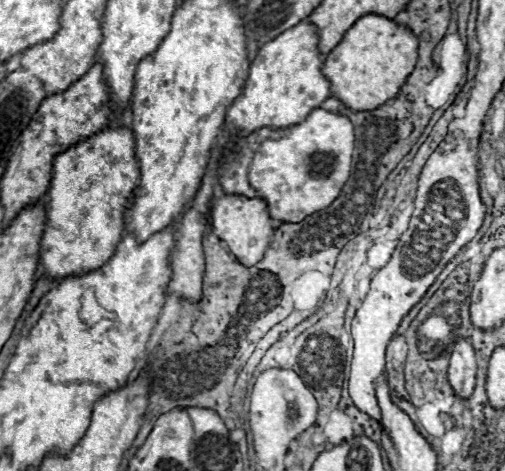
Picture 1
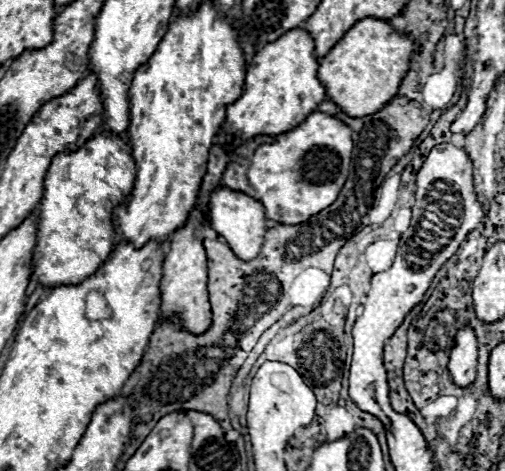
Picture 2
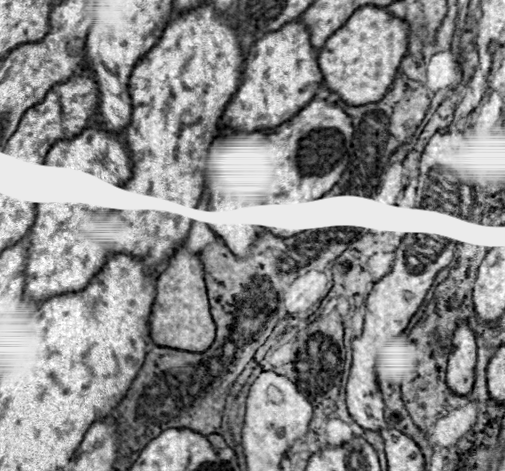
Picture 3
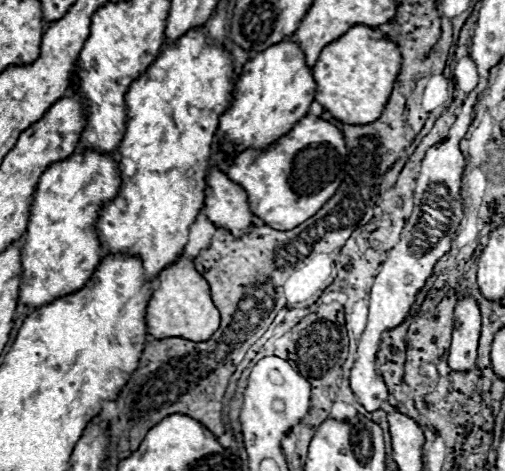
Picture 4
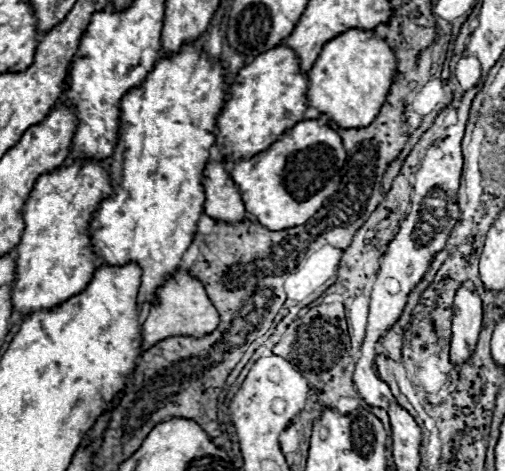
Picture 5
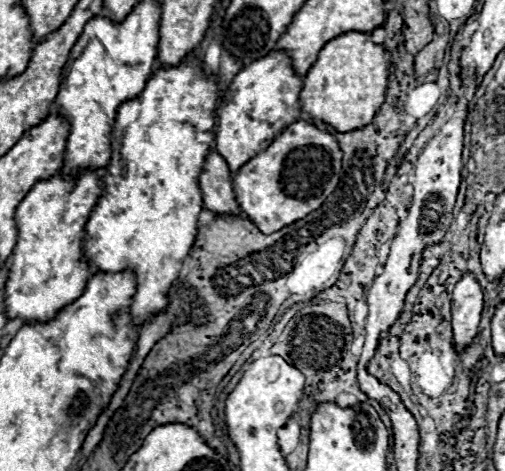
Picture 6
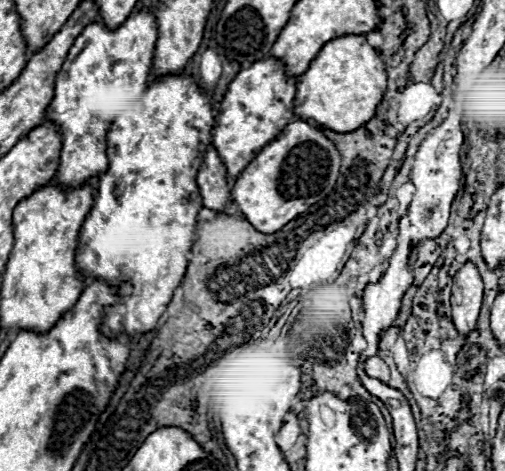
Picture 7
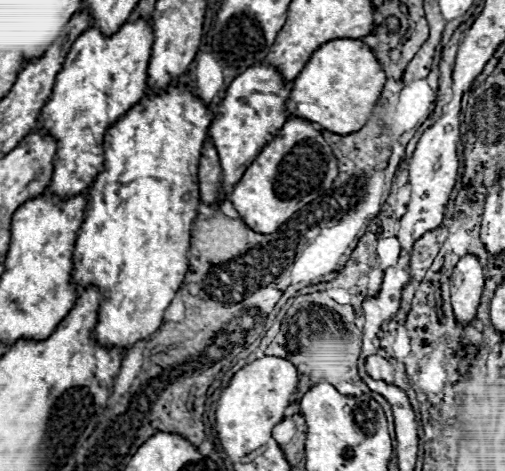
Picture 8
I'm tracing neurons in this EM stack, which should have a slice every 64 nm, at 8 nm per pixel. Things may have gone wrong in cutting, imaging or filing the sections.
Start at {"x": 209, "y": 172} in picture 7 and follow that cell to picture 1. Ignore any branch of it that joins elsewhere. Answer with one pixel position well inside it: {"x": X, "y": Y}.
{"x": 244, "y": 224}

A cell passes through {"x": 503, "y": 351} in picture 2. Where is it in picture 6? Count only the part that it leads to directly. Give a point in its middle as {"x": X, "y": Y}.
{"x": 504, "y": 325}

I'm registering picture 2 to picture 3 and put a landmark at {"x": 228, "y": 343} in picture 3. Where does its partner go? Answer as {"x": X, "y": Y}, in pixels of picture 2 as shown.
{"x": 230, "y": 330}

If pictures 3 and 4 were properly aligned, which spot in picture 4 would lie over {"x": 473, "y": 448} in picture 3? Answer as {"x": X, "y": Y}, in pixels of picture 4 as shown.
{"x": 476, "y": 431}

